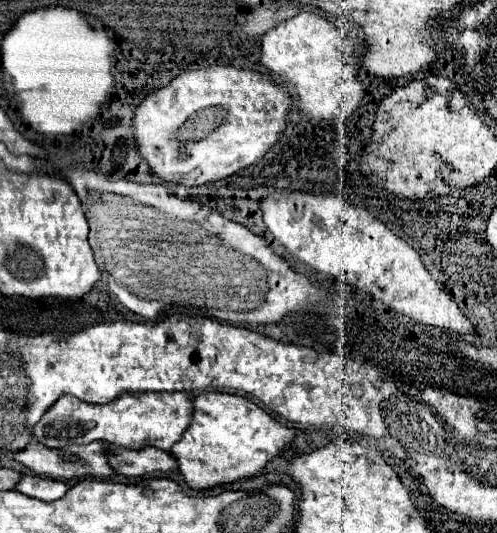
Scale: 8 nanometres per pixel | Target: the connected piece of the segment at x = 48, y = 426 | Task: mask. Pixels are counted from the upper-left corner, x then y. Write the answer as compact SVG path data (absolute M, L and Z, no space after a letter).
M145 392L123 394L109 404L87 404L75 396L61 396L45 416L35 424L35 438L49 448L65 448L71 444L89 444L93 440L107 440L113 446L145 448L155 446L169 450L181 440L183 432L193 420L191 392Z

